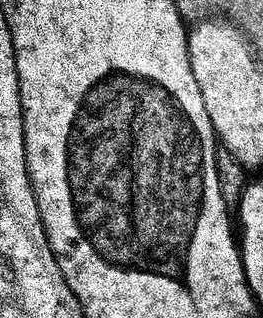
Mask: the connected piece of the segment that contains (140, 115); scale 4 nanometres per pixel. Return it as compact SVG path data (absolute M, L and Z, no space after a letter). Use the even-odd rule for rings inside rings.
M106 70L98 82L90 82L90 90L82 94L82 102L78 102L78 110L74 110L74 122L70 122L70 134L66 134L66 187L70 189L70 207L72 221L78 226L78 234L82 234L82 242L110 266L110 270L118 270L118 274L142 274L142 278L162 278L162 282L174 282L174 286L182 286L182 290L190 290L190 262L194 262L194 238L198 238L198 226L202 226L202 214L206 214L206 142L202 142L202 134L198 134L198 126L194 126L194 118L190 118L190 110L182 106L182 98L166 86L166 82L158 82L158 78L150 78L150 74L134 74L134 70Z

